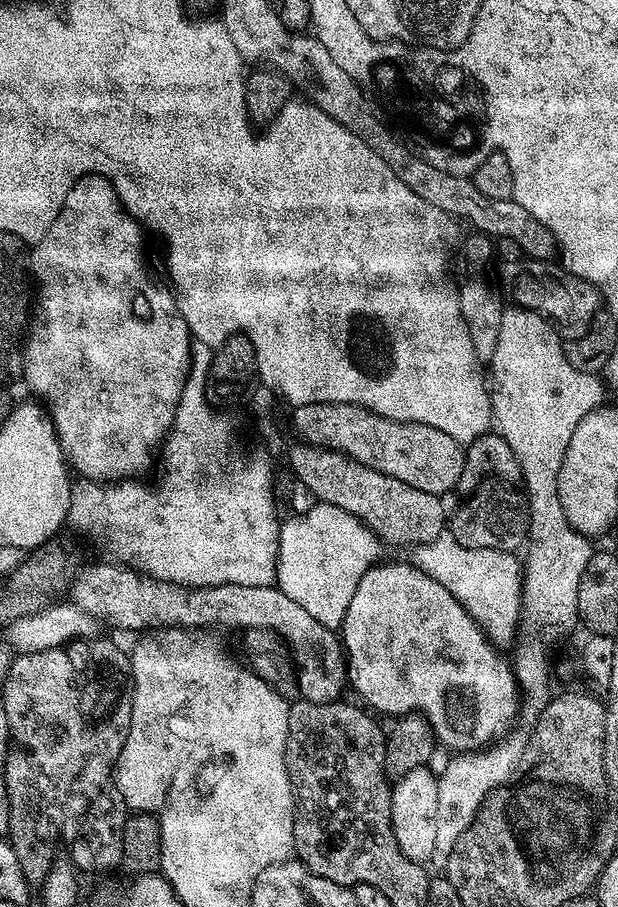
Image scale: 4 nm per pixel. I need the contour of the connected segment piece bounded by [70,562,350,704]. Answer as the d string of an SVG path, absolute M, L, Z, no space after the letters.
M111 562L112 564L91 564L85 567L81 571L80 575L76 578L76 583L73 584L70 593L71 603L76 604L80 608L86 610L86 614L90 614L98 622L104 622L104 620L109 620L116 628L144 628L140 630L167 630L170 628L181 627L185 630L212 630L212 628L217 624L220 628L240 628L239 630L247 630L249 628L261 628L266 632L271 632L273 634L279 634L282 637L283 643L286 645L287 651L292 652L294 659L300 663L300 693L299 695L303 699L314 702L315 704L335 704L341 699L340 696L349 687L350 681L348 679L348 662L346 659L346 653L344 651L344 646L341 637L337 635L333 629L322 626L322 622L318 622L318 618L313 618L307 610L302 610L302 606L298 606L298 602L294 602L294 598L286 598L286 594L282 594L282 590L279 586L273 586L267 584L266 586L242 586L241 584L213 584L206 588L197 588L195 586L185 586L182 584L168 584L165 580L156 580L152 576L147 574L141 574L137 569L131 566L125 566L119 562Z

